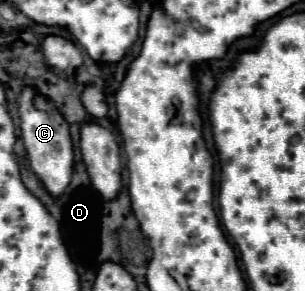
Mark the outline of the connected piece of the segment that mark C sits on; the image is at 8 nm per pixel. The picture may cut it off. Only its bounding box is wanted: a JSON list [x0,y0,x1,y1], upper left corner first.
[18,87,72,195]

